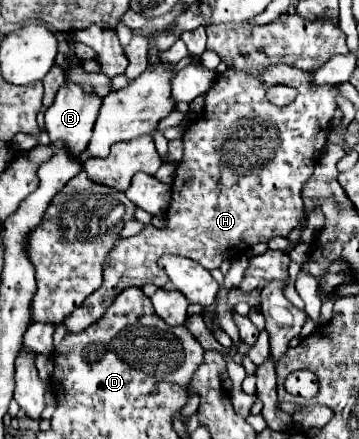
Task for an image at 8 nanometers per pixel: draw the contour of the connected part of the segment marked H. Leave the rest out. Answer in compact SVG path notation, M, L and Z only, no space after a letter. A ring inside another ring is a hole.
M271 67L263 75L265 83L282 83L299 90L297 101L287 107L277 107L265 99L265 83L253 79L251 75L239 71L221 73L211 89L205 93L205 113L185 127L183 143L185 153L181 163L177 165L173 179L171 203L167 209L167 227L157 229L147 225L143 233L127 239L117 239L117 247L113 255L109 255L109 263L105 263L105 279L103 285L85 299L85 303L69 315L63 325L67 333L81 333L93 323L97 323L109 303L135 283L135 287L143 287L153 283L157 287L165 287L167 275L157 267L157 259L165 253L175 253L199 261L205 269L219 267L225 259L233 259L239 253L247 251L251 245L269 241L271 237L287 237L291 229L295 229L303 221L303 199L301 189L307 179L313 175L313 165L323 151L329 135L329 121L333 117L335 105L335 89L331 85L311 87L311 75L303 75L303 71L291 67Z

